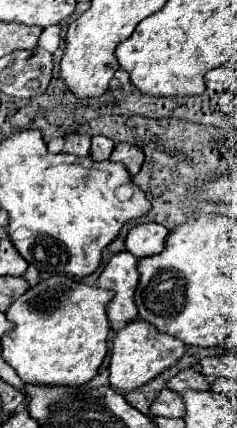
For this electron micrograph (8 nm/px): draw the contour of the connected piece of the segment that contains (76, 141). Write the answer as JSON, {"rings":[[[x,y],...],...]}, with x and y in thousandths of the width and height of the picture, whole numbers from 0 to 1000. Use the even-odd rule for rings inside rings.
{"rings":[[[291,311],[291,315],[274,315],[266,357],[300,357],[300,362],[376,362],[376,339],[384,339],[384,320],[376,320],[376,315]]]}

